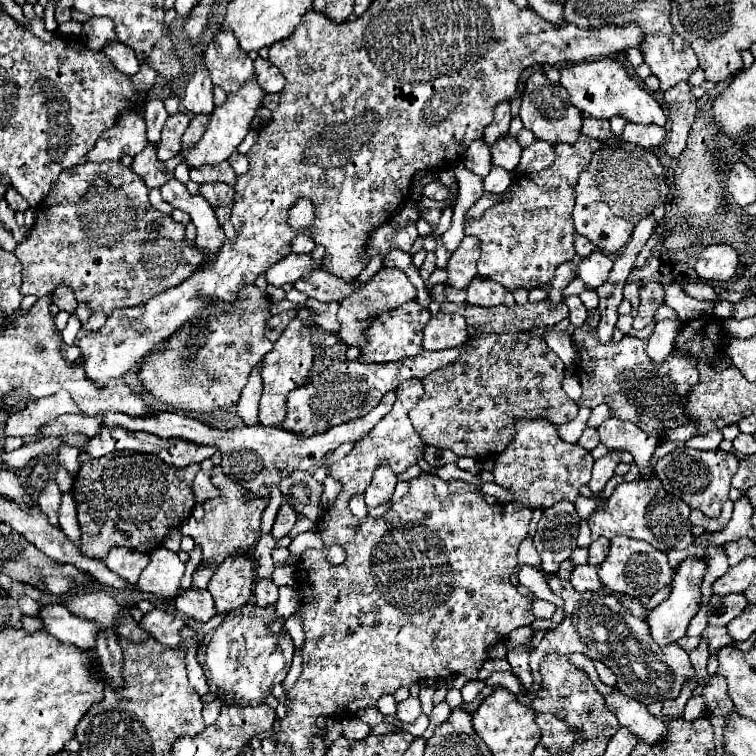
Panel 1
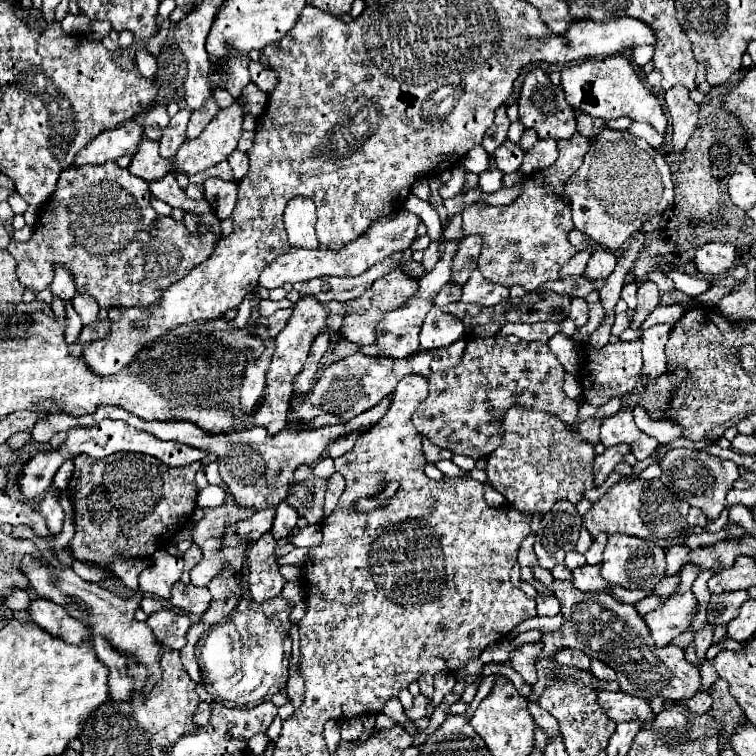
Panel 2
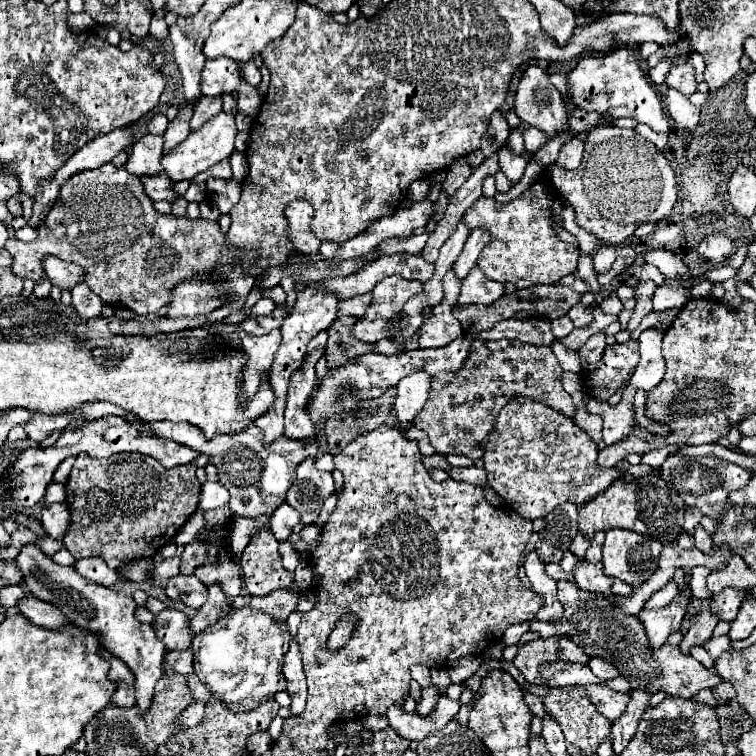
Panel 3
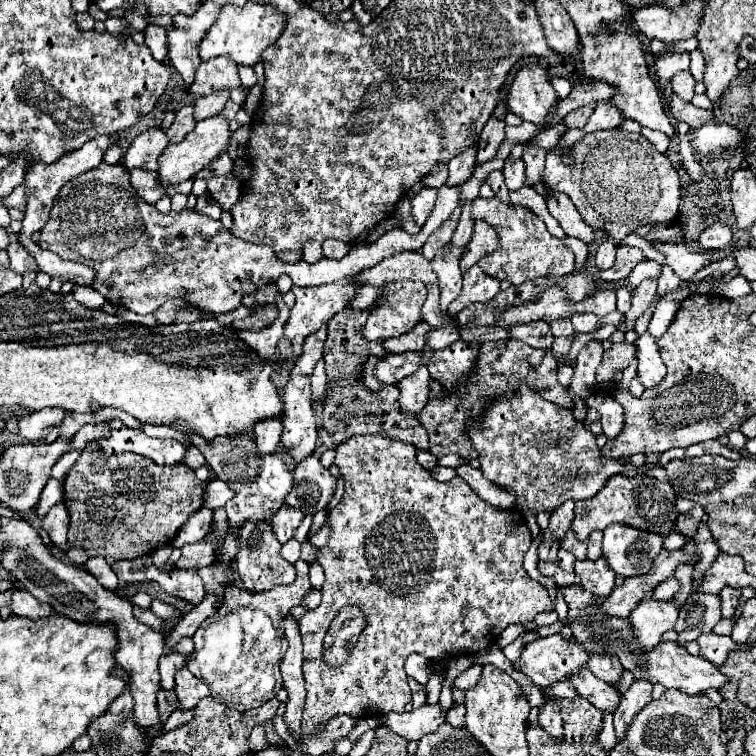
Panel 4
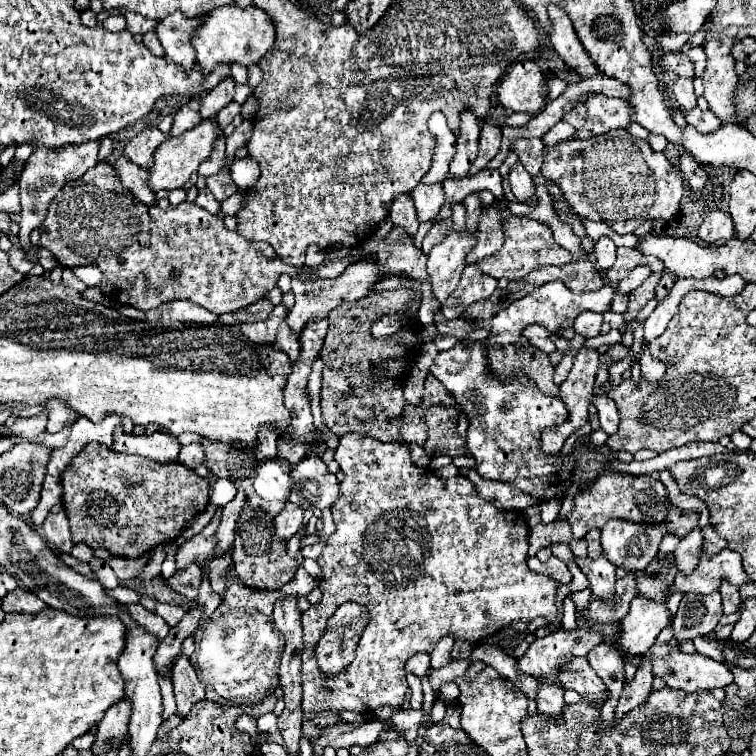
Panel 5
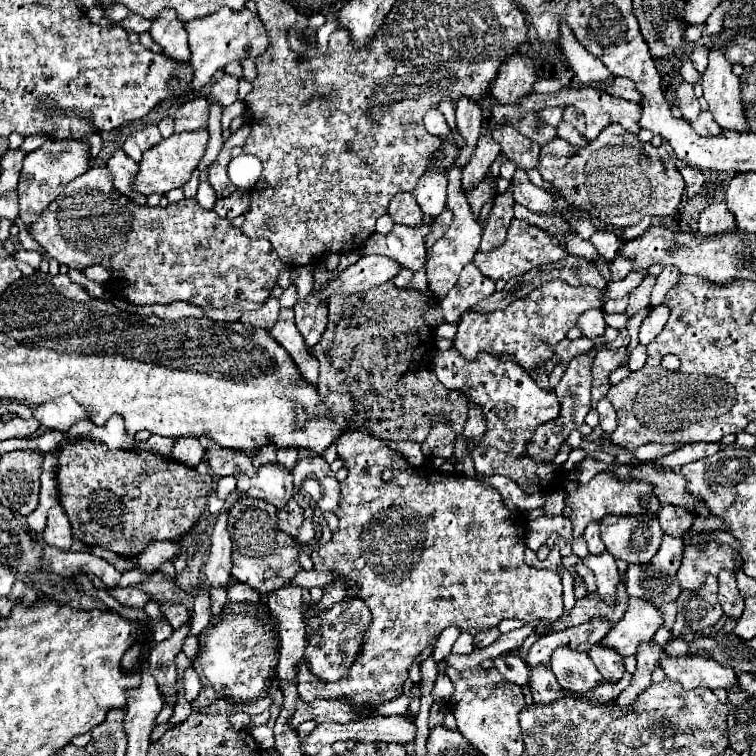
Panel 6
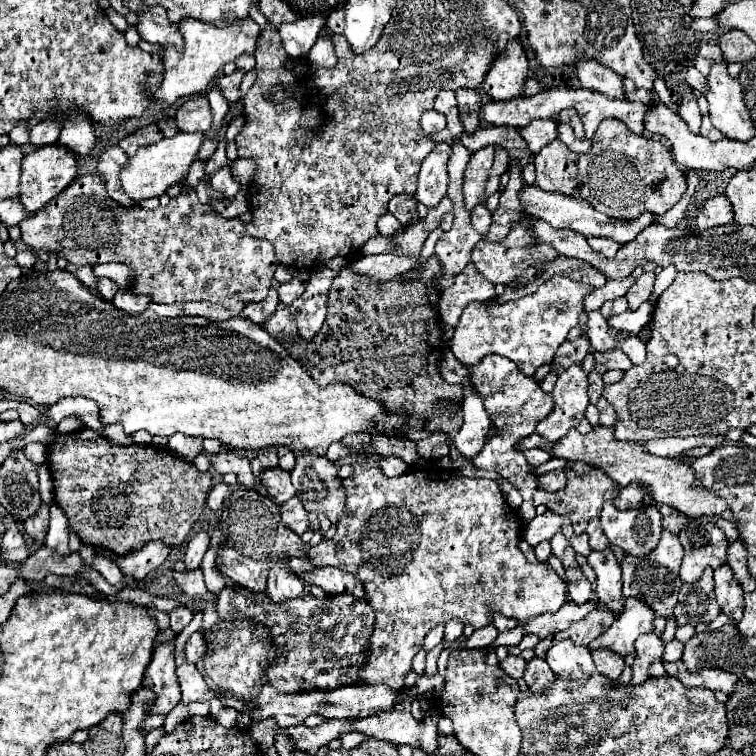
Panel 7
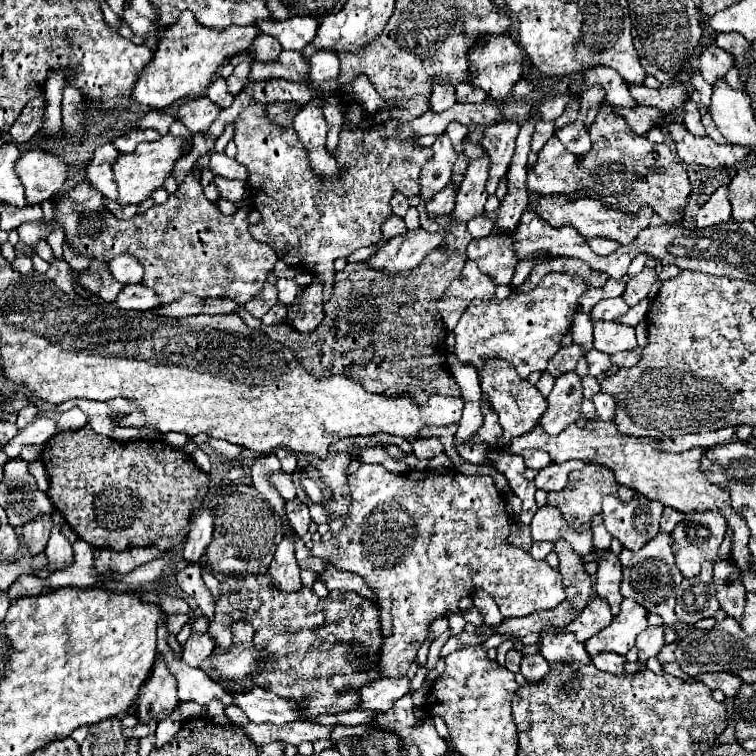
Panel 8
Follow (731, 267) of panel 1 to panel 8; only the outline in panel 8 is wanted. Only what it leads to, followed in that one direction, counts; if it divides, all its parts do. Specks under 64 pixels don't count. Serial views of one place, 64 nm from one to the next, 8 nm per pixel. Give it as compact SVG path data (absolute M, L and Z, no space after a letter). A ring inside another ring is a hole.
M720 186L710 200L698 210L696 214L696 224L698 228L706 228L706 226L714 226L720 222L728 222L730 220L730 202L728 202L728 188Z

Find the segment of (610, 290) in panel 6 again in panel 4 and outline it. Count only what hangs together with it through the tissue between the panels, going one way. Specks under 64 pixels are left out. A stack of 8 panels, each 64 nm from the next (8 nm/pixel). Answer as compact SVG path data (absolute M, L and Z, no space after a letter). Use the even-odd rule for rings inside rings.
M640 262L640 264L632 270L632 274L626 278L626 286L636 288L636 286L640 286L640 282L646 280L646 278L658 278L658 276L660 276L660 270L662 270L662 266L660 266L658 262Z

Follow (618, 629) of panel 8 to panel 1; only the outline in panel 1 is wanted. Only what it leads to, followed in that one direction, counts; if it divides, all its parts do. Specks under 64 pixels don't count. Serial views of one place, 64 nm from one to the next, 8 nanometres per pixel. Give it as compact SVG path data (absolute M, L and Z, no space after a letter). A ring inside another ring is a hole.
M686 558L676 574L674 574L674 582L672 582L672 596L666 598L660 606L656 606L654 610L650 610L646 622L650 626L650 632L652 632L652 638L658 646L668 646L672 642L676 642L678 638L682 638L688 630L688 624L690 620L696 616L698 612L698 604L700 604L700 584L702 584L702 578L704 578L704 572L706 572L706 564L700 560L700 558Z

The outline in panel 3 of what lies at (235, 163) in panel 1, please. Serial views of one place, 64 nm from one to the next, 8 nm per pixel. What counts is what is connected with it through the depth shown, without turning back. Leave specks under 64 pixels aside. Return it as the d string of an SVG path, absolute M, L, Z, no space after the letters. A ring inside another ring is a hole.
M234 151L230 158L232 162L232 172L234 172L234 180L236 182L242 182L246 178L246 172L248 172L248 160L246 160L246 154L244 152Z

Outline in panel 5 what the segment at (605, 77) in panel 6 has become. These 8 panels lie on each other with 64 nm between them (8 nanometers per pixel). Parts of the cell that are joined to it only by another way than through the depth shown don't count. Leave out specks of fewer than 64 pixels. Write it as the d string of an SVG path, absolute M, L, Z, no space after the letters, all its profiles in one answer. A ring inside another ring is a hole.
M548 6L548 14L552 18L552 30L550 30L550 42L556 48L556 52L560 54L560 58L574 68L582 78L590 78L590 76L598 76L600 70L594 64L594 60L590 56L586 56L584 46L580 44L570 18L566 16L564 10L560 10L558 6Z

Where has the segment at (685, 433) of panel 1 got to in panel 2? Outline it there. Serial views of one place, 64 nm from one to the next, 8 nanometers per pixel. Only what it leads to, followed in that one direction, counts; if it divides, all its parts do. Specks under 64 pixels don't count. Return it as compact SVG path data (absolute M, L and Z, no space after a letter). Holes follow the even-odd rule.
M636 404L636 408L634 408L634 420L636 420L636 426L638 426L644 434L654 436L660 444L668 444L668 442L680 438L680 434L682 434L682 428L676 426L676 424L674 424L674 426L668 426L668 422L652 420L652 418L648 416L648 412L646 412L640 404Z

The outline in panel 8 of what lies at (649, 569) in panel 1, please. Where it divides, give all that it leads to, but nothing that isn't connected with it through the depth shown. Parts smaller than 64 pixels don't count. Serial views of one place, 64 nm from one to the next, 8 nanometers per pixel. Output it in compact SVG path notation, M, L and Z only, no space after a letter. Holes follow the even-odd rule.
M636 494L630 502L622 502L618 496L606 496L602 502L608 532L634 552L658 534L662 510L664 506L658 500L650 500L644 494Z

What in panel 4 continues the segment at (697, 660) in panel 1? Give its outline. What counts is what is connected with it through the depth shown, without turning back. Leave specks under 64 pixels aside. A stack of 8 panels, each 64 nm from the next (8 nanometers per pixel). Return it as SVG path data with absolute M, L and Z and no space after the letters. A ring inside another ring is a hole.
M688 596L680 606L680 616L674 626L678 632L678 644L684 646L700 634L712 632L720 618L720 596Z

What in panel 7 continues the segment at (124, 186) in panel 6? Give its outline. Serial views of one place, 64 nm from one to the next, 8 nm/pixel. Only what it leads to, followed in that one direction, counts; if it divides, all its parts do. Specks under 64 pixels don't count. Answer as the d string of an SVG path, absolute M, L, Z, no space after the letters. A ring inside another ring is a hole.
M106 146L102 152L100 152L100 160L98 160L98 166L96 166L96 172L102 176L104 180L104 186L106 186L106 192L112 200L116 200L118 204L122 206L134 206L134 202L130 202L122 190L122 184L120 184L120 168L124 166L126 162L126 154L120 150L120 146Z

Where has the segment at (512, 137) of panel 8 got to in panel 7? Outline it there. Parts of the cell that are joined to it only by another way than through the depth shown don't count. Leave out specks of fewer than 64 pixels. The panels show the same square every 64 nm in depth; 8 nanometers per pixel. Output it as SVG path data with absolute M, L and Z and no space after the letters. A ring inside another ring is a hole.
M494 144L494 164L492 164L492 170L490 170L490 178L488 178L488 186L486 186L486 196L494 194L498 190L498 182L500 182L500 176L508 170L510 166L510 156L508 156L508 150L502 148L500 144Z

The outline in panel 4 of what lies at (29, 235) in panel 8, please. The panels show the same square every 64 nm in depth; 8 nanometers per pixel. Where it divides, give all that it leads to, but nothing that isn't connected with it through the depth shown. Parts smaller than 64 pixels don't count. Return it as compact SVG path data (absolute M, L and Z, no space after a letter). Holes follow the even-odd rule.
M102 162L100 166L70 180L60 190L58 198L54 200L48 222L40 230L38 246L44 250L56 252L64 260L82 262L84 266L94 268L98 274L96 290L102 292L108 302L125 307L136 314L150 314L158 306L162 306L166 300L172 300L172 298L184 298L204 312L226 314L226 312L240 308L242 298L246 294L254 294L262 286L274 284L278 280L278 276L282 276L282 274L288 274L292 278L292 282L298 286L330 284L330 282L338 282L338 280L354 274L354 270L372 268L394 252L418 250L426 242L426 238L428 238L426 232L410 236L404 230L390 230L384 236L380 236L374 244L352 246L350 252L342 260L322 258L316 264L308 264L304 260L298 264L286 264L274 256L274 250L270 246L244 242L244 240L232 236L232 232L226 230L220 220L200 214L198 210L184 208L182 212L168 212L168 214L158 212L152 204L142 202L134 194L132 186L126 178L126 168L122 168L120 164Z

